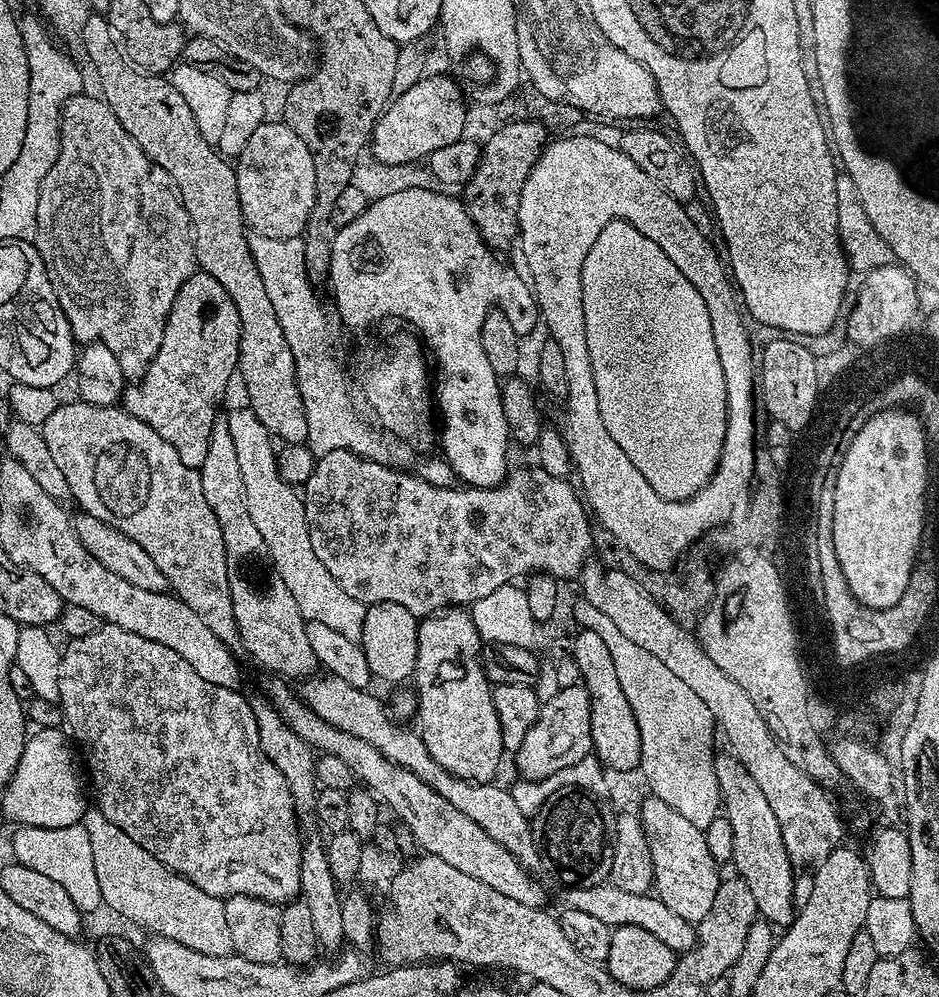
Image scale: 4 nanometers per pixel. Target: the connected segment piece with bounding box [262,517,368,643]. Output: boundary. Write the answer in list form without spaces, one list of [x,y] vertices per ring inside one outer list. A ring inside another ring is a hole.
[[[277,517],[274,524],[276,530],[263,529],[263,541],[275,570],[293,595],[304,620],[323,622],[347,639],[361,643],[368,606],[362,599],[355,598],[341,588],[339,582],[320,562],[306,520],[303,517]]]

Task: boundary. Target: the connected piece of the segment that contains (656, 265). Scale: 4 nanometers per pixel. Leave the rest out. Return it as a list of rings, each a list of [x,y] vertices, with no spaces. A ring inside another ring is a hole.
[[[614,220],[609,222],[598,234],[594,246],[590,246],[590,254],[586,255],[588,262],[588,284],[582,284],[582,313],[585,315],[585,336],[590,340],[590,364],[594,372],[594,384],[598,393],[598,408],[601,411],[602,422],[605,423],[606,430],[610,433],[610,438],[614,441],[620,437],[620,416],[652,416],[652,472],[700,472],[700,444],[704,444],[704,432],[692,432],[692,420],[712,420],[712,416],[692,416],[692,408],[696,404],[672,404],[672,424],[664,428],[664,432],[656,432],[656,400],[724,400],[724,384],[722,384],[722,372],[720,364],[716,358],[716,350],[710,334],[710,314],[712,313],[709,301],[704,297],[698,298],[696,292],[684,292],[680,288],[681,270],[669,259],[669,255],[658,246],[657,242],[652,242],[644,234],[640,234],[633,225],[626,221]]]

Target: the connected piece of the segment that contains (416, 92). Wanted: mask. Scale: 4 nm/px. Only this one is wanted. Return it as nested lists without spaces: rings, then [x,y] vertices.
[[[425,74],[397,100],[384,109],[370,141],[371,155],[380,163],[415,164],[420,153],[458,142],[456,135],[466,130],[468,108],[460,88],[448,76]]]

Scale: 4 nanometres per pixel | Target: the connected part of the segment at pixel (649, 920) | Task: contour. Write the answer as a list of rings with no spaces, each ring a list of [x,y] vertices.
[[[593,884],[588,888],[571,887],[564,890],[564,904],[569,908],[582,910],[587,912],[593,918],[596,918],[607,926],[620,927],[622,925],[640,926],[644,930],[648,930],[650,934],[654,934],[656,938],[666,943],[672,952],[683,954],[696,944],[696,928],[688,921],[674,914],[672,910],[667,908],[657,896],[644,893],[642,895],[631,894],[618,890],[611,884]]]

